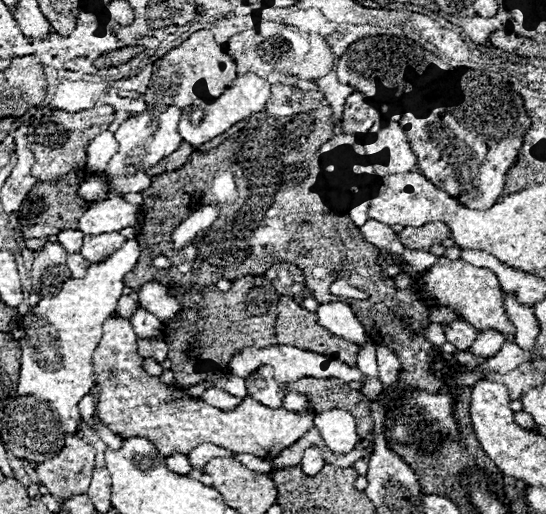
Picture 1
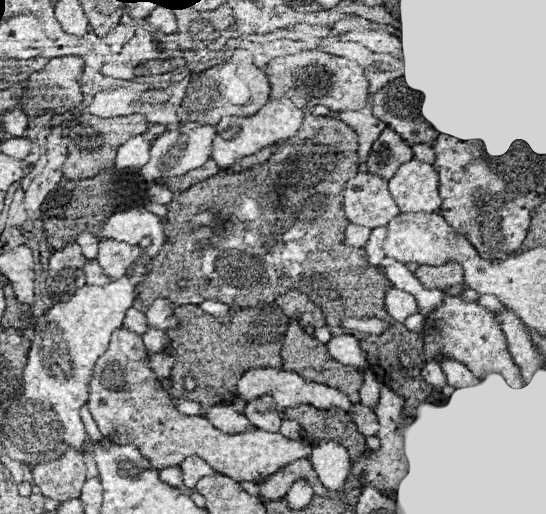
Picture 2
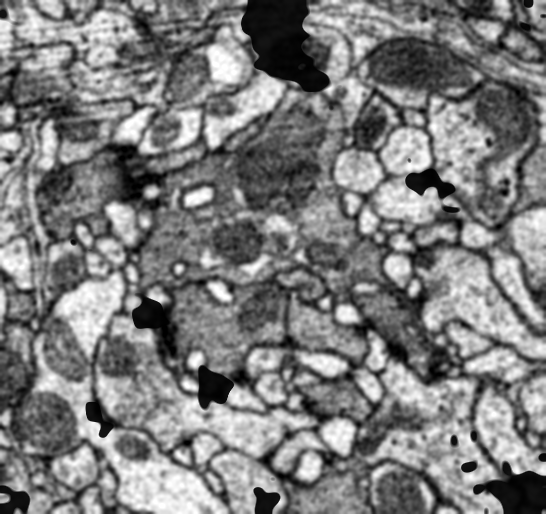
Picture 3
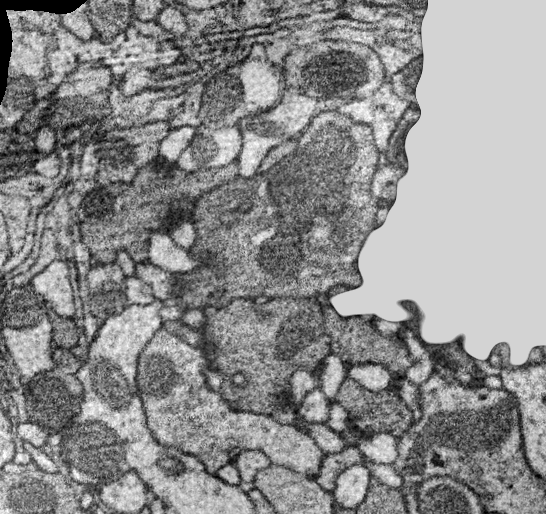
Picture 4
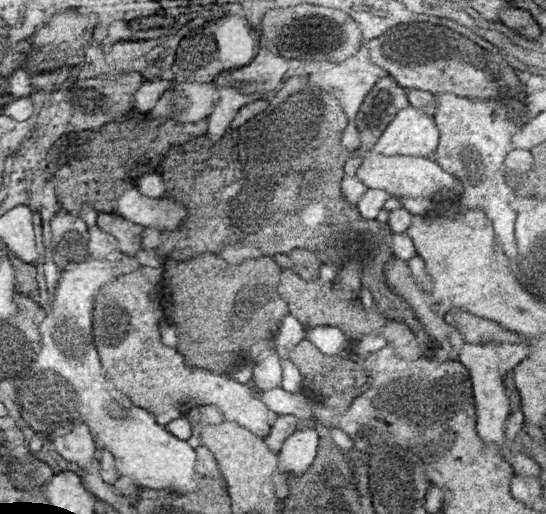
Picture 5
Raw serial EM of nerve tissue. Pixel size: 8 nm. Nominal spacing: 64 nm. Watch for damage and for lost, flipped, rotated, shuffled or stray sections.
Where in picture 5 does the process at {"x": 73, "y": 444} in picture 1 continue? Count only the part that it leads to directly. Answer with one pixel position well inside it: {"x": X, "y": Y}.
{"x": 78, "y": 447}

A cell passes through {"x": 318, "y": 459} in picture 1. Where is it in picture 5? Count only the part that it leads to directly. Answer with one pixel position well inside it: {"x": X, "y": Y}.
{"x": 295, "y": 459}

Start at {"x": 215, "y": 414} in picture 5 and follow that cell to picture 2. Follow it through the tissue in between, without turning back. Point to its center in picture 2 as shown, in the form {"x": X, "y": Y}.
{"x": 194, "y": 469}

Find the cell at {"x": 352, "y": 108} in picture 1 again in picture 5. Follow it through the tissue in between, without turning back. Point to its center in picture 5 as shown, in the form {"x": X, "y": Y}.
{"x": 384, "y": 103}

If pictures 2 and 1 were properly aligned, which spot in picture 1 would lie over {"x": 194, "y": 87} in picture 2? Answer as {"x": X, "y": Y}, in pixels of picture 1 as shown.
{"x": 160, "y": 73}

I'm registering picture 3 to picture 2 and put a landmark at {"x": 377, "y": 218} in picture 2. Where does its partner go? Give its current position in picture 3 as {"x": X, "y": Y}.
{"x": 369, "y": 184}

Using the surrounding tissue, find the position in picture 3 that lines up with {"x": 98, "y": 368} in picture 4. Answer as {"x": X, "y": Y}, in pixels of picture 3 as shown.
{"x": 56, "y": 344}

